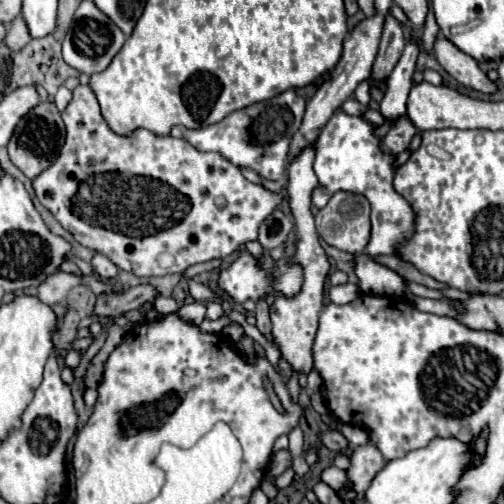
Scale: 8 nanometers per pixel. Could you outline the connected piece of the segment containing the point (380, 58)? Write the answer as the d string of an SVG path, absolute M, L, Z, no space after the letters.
M388 12L388 16L384 18L384 30L382 30L382 38L380 38L380 48L378 48L378 54L376 54L374 68L372 68L372 78L370 78L372 84L378 84L378 82L386 80L386 76L396 66L402 50L404 50L402 26L392 16L392 12Z

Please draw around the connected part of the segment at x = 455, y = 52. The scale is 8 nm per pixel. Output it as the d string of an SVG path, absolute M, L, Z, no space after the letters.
M440 34L436 36L436 42L434 42L434 54L438 64L460 84L486 94L492 94L496 90L496 84L488 80L488 76L478 68L476 60L464 54L462 50L458 50L448 38Z

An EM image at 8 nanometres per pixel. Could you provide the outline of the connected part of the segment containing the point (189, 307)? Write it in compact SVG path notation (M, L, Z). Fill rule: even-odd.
M192 302L192 304L184 304L184 306L180 306L174 314L180 316L182 320L190 322L190 324L200 326L202 320L204 320L204 314L206 314L206 306L204 306L202 302Z

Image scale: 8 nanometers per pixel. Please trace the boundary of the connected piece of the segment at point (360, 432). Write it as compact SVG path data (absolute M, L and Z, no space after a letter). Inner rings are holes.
M345 424L339 431L347 439L351 447L364 445L370 439L368 430L362 426L358 428L350 424Z

